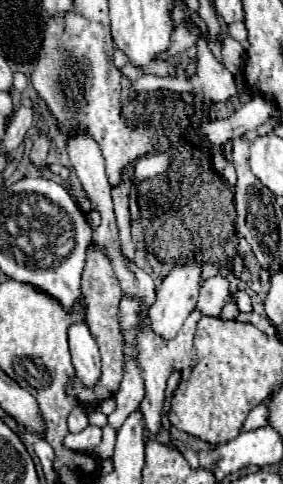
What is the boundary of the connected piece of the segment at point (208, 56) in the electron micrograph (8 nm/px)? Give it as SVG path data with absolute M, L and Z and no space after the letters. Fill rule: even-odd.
M205 38L197 40L197 72L189 80L189 90L203 92L213 102L225 102L237 94L233 74L209 52Z

